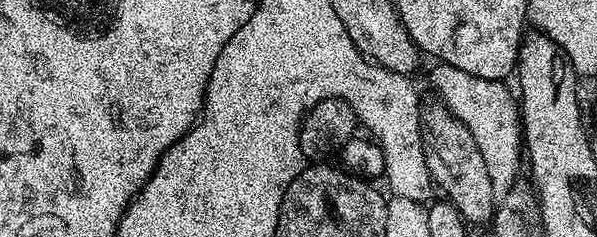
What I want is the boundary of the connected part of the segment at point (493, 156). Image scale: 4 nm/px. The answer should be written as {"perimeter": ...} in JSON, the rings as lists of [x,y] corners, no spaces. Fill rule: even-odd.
{"perimeter":[[[444,66],[443,70],[443,84],[440,85],[439,91],[443,96],[441,96],[442,102],[445,106],[451,110],[451,114],[455,118],[461,120],[464,125],[469,129],[469,133],[473,133],[473,141],[477,141],[477,149],[483,147],[481,157],[487,155],[487,161],[485,162],[485,169],[489,169],[489,175],[495,175],[495,185],[493,187],[507,187],[507,183],[517,183],[519,176],[519,155],[521,159],[521,152],[524,150],[525,144],[523,142],[523,133],[521,130],[521,107],[517,102],[516,96],[506,86],[506,82],[500,81],[498,79],[486,79],[485,77],[473,77],[473,73],[465,73],[465,69],[457,69],[456,67]]]}

